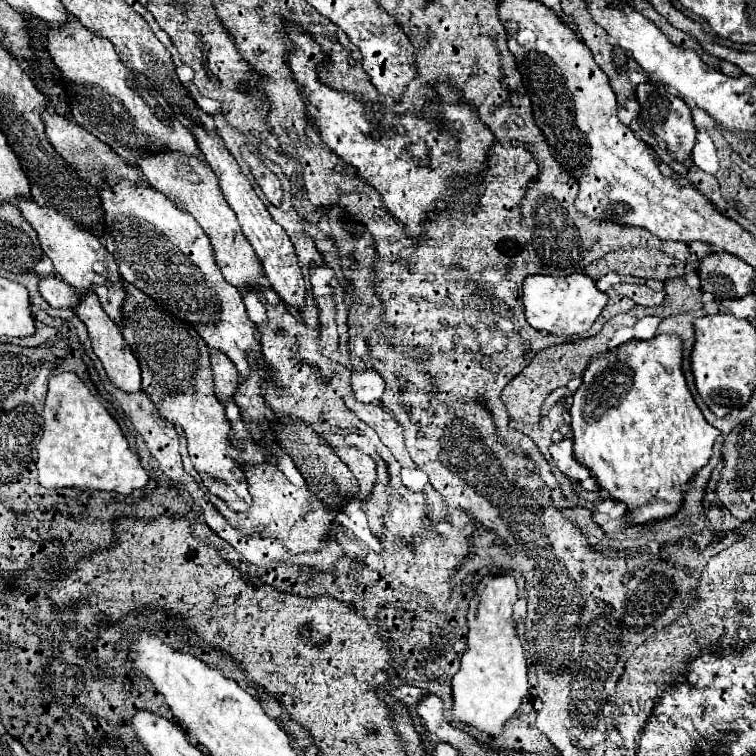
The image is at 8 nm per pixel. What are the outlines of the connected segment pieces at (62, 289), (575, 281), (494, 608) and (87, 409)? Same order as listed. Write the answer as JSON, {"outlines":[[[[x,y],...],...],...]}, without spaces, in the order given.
{"outlines":[[[[54,275],[42,277],[40,283],[38,283],[38,291],[48,301],[50,307],[74,309],[74,305],[78,305],[78,301],[80,301],[78,289],[72,287],[72,285],[68,285],[66,281],[54,277]]],[[[574,273],[562,279],[528,275],[522,287],[522,301],[530,327],[552,335],[580,335],[592,327],[592,323],[604,309],[608,297],[606,293],[598,291],[594,281],[584,273]]],[[[486,575],[470,601],[468,609],[468,649],[460,659],[460,671],[452,677],[454,719],[476,727],[488,735],[502,731],[506,721],[518,711],[528,693],[526,657],[514,625],[514,603],[518,587],[512,575]]],[[[60,373],[50,379],[50,389],[44,405],[44,433],[38,443],[38,483],[46,489],[96,489],[96,491],[116,491],[130,495],[136,489],[144,489],[148,475],[144,473],[138,457],[130,451],[128,441],[116,423],[116,419],[106,411],[106,407],[90,393],[90,389],[74,373]]]]}

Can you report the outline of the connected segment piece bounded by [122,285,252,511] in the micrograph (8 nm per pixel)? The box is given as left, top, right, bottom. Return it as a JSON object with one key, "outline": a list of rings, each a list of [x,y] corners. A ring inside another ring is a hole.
{"outline":[[[124,285],[124,291],[122,333],[140,363],[144,393],[148,393],[166,421],[184,429],[190,459],[204,487],[222,497],[232,511],[246,511],[252,499],[228,439],[230,423],[224,415],[224,407],[212,393],[212,367],[208,365],[210,351],[204,339],[196,333],[196,329],[186,327],[186,323],[158,307],[152,297],[134,285]]]}

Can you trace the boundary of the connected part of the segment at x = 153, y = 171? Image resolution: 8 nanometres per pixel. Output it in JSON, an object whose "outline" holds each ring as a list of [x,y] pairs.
{"outline":[[[160,151],[156,155],[142,157],[138,161],[138,169],[142,171],[144,179],[152,187],[168,193],[168,197],[172,197],[172,201],[176,201],[178,209],[190,213],[200,223],[200,227],[204,229],[204,233],[210,239],[210,245],[214,249],[214,259],[224,275],[224,279],[238,289],[244,285],[254,287],[256,279],[262,273],[262,265],[258,263],[254,249],[250,247],[248,239],[244,237],[236,215],[232,213],[230,205],[226,203],[212,169],[204,161],[200,161],[196,157],[188,157],[180,151],[174,151],[174,153]]]}

